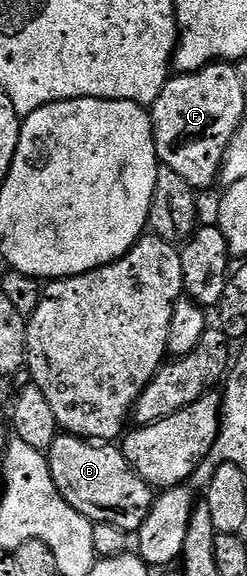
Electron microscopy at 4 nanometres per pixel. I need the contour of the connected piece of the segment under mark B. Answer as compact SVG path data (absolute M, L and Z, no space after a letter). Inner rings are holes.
M62 433L47 451L51 476L67 504L90 522L111 524L126 532L136 532L148 520L155 490L131 468L116 445L98 444Z

